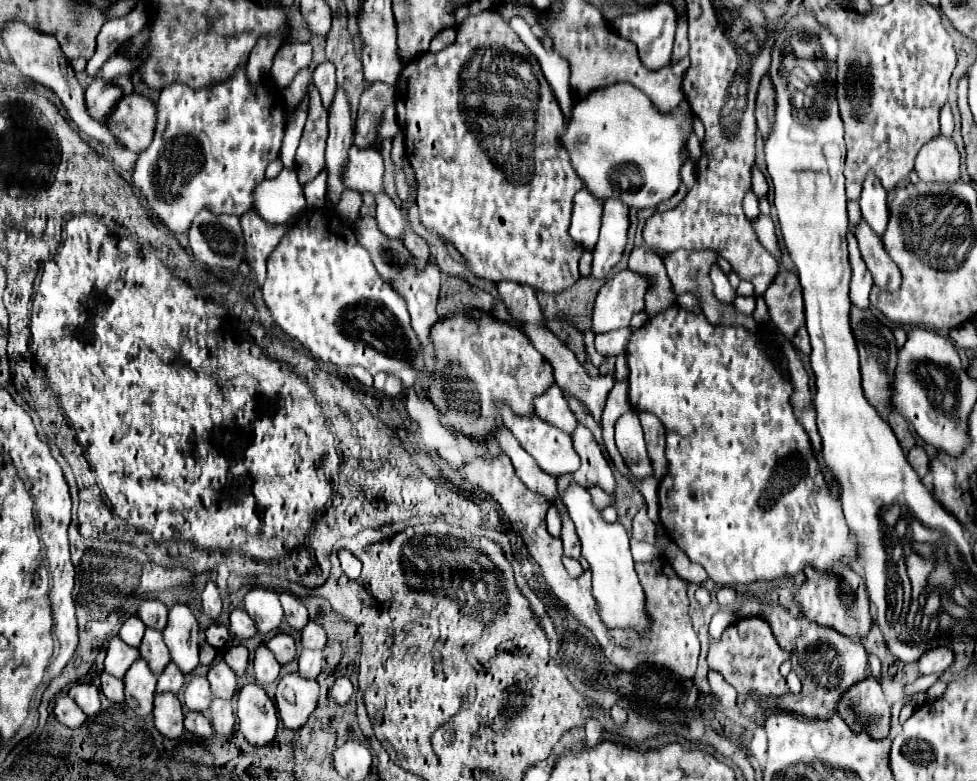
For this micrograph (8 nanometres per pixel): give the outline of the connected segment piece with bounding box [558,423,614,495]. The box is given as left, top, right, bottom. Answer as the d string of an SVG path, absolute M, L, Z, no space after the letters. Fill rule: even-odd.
M578 423L576 431L570 435L576 453L582 459L582 465L576 473L572 475L562 475L558 477L558 493L562 495L562 491L570 485L570 481L584 485L584 487L592 487L598 485L608 493L614 493L614 475L612 475L612 465L608 463L608 459L604 457L600 445L596 443L592 431L588 427L584 427L582 423Z

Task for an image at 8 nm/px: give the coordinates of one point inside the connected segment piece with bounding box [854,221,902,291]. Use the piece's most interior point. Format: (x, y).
(886, 274)

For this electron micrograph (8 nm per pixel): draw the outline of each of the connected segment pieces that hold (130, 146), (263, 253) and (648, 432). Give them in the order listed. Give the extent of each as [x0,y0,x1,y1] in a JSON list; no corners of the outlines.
[[108,95,156,153],[240,211,288,283],[638,413,666,481]]

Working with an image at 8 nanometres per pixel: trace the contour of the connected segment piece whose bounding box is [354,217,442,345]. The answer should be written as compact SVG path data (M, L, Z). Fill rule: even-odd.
M360 217L354 223L354 233L356 233L358 243L370 253L372 263L374 263L376 271L380 273L380 277L384 281L388 281L404 297L404 301L408 303L408 311L412 315L412 329L416 331L420 343L422 345L432 345L430 331L440 321L440 315L436 313L436 305L438 305L438 297L440 297L440 279L442 279L442 273L440 273L438 265L432 263L432 265L428 265L428 271L416 273L412 269L410 253L396 239L390 239L390 237L382 235L378 231L378 223L376 223L374 217Z

